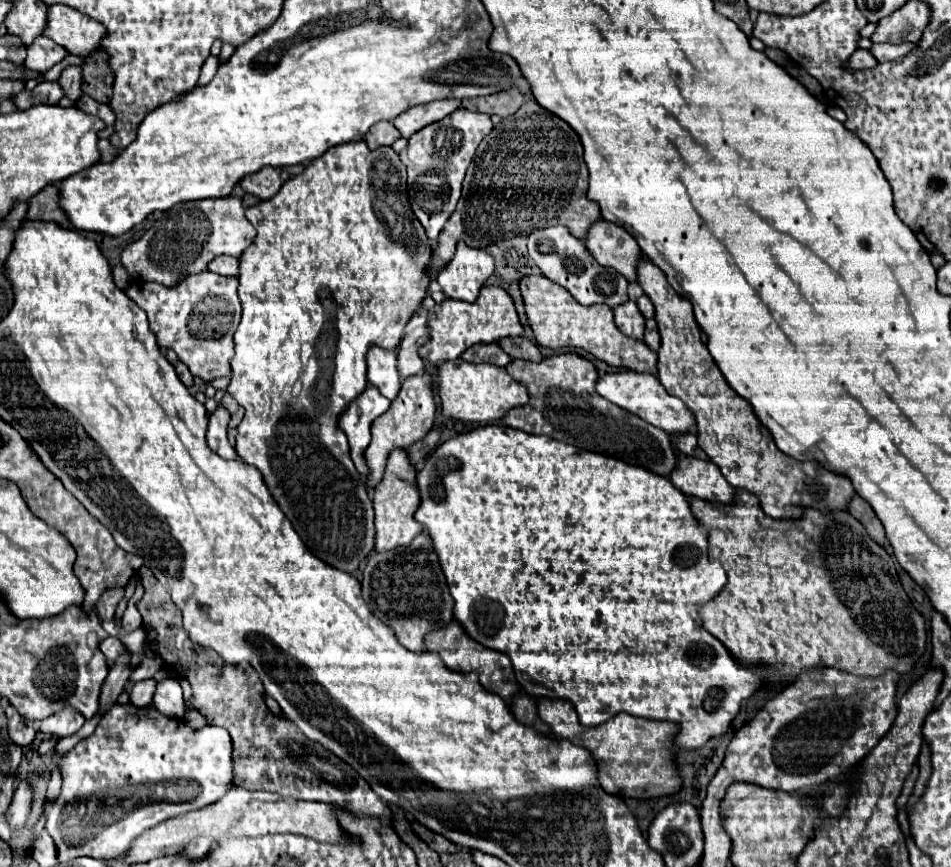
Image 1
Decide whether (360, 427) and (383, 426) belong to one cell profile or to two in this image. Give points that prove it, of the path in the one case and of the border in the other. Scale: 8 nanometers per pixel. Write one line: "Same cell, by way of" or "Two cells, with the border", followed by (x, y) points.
Two cells, with the border (367, 478), (369, 467), (364, 453), (371, 443), (371, 426), (380, 415), (388, 411), (391, 402)

